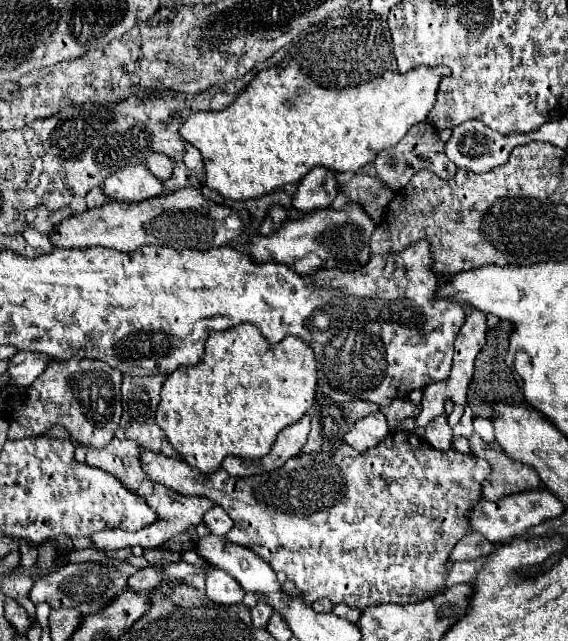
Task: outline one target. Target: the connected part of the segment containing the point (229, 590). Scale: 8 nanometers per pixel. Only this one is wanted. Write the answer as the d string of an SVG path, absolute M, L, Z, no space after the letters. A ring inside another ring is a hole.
M210 571L208 577L206 577L206 597L210 601L216 601L218 605L232 605L232 603L240 603L242 601L244 591L226 573Z

